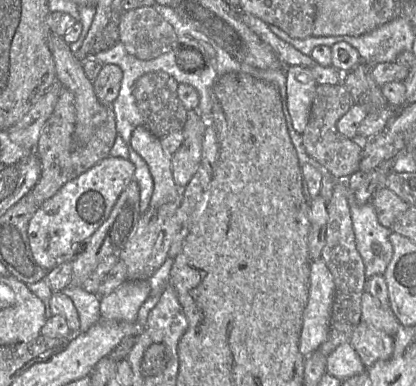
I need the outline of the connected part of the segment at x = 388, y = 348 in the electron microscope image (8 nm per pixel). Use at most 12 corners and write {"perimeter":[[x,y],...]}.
{"perimeter":[[363,322],[349,343],[366,368],[388,360],[393,337]]}

